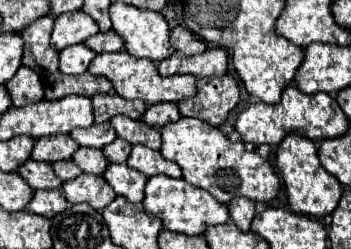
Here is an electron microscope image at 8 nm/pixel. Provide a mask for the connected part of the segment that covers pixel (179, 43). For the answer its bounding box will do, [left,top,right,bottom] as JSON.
[171,27,207,55]

